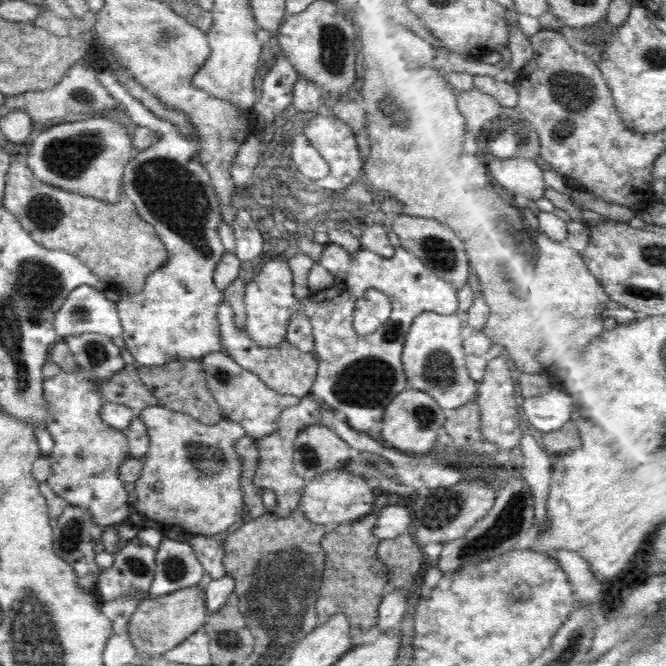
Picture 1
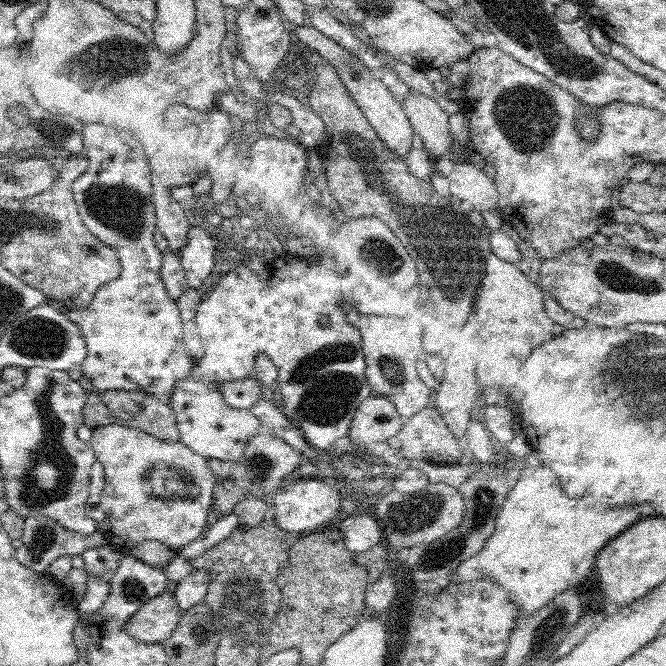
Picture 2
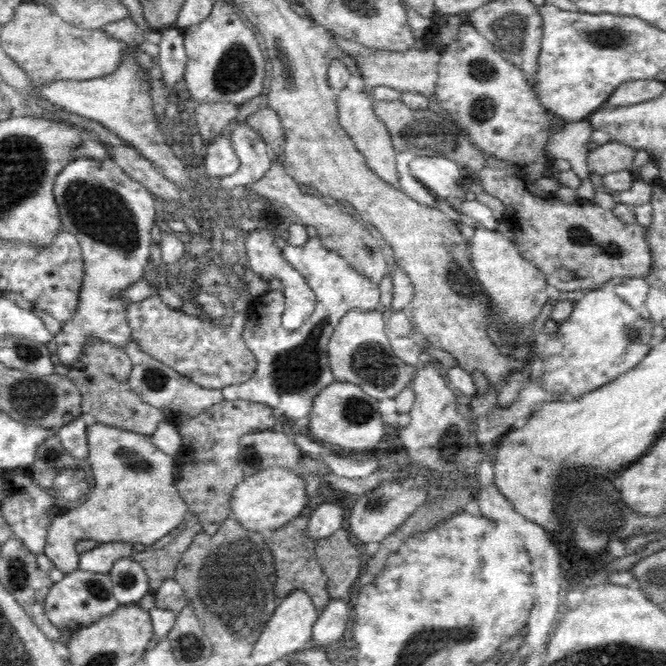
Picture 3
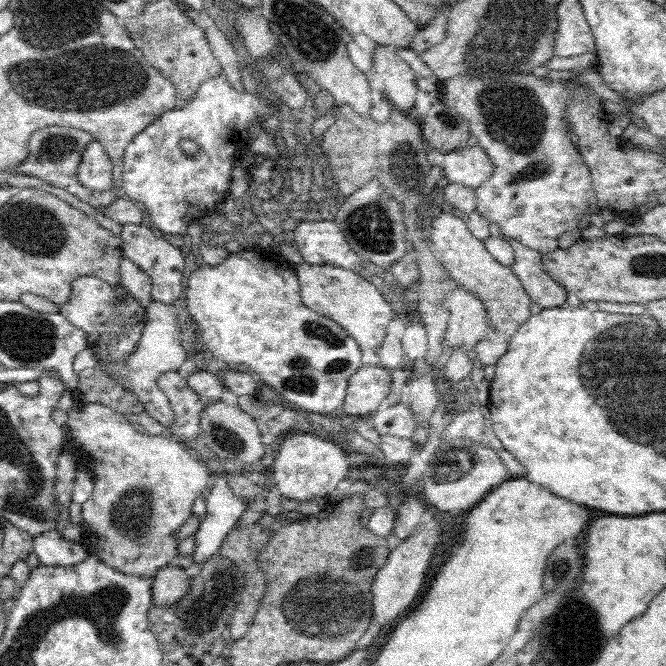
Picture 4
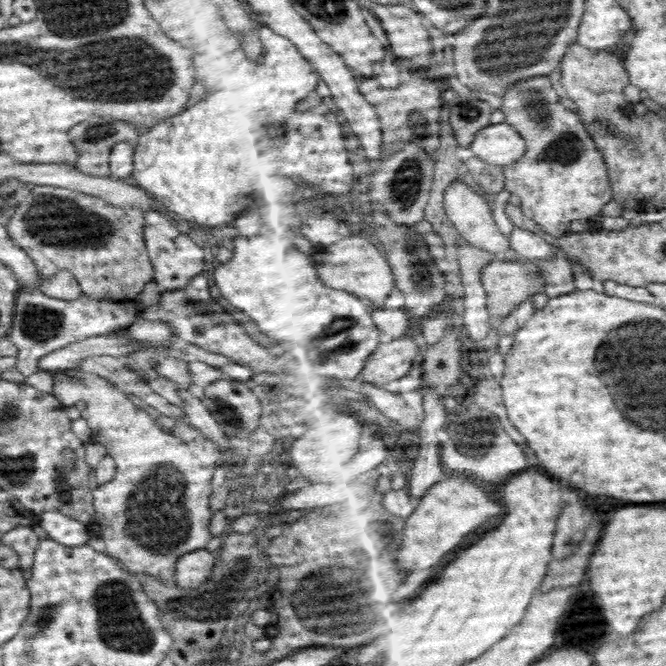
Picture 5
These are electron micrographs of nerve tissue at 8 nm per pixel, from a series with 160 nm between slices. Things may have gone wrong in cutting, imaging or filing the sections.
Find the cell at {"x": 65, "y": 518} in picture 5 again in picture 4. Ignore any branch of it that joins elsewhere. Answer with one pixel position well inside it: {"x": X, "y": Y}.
{"x": 52, "y": 549}

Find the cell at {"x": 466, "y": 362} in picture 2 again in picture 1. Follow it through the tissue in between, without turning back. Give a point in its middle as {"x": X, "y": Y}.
{"x": 500, "y": 425}

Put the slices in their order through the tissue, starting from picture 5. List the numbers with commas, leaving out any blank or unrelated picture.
5, 4, 2, 1, 3

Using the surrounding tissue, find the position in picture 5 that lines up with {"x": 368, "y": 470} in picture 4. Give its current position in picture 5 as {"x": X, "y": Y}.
{"x": 379, "y": 451}

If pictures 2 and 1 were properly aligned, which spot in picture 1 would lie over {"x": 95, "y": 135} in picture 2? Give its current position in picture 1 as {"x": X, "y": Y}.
{"x": 146, "y": 114}

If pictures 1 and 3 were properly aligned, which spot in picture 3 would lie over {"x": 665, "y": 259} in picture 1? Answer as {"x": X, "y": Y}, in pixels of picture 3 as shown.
{"x": 596, "y": 240}

